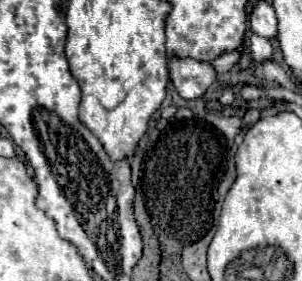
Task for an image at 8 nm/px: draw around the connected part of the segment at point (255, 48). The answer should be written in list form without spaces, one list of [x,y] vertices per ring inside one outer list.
[[[251,35],[251,57],[255,61],[267,61],[271,57],[271,43],[265,41],[263,37],[257,37],[257,35]]]

